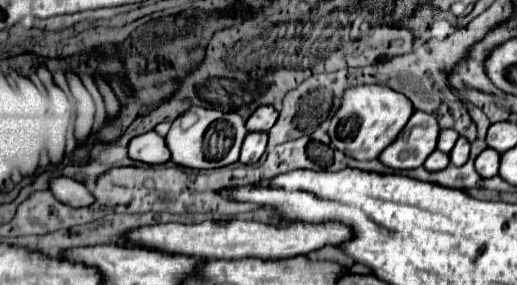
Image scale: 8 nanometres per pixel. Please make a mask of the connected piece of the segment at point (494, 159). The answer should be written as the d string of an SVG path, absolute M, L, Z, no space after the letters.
M491 148L483 150L477 160L475 160L475 168L477 172L481 174L481 178L493 178L497 176L497 170L499 170L499 154Z

